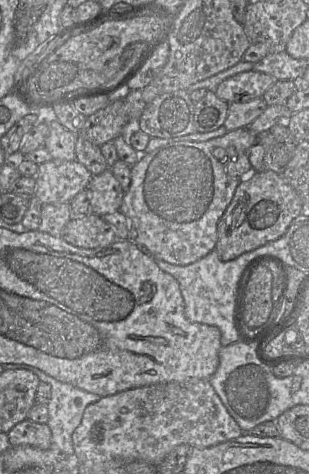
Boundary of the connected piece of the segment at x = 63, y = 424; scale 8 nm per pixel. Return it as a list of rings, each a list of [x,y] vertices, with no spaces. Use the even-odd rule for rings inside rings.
[[[27,366],[34,369],[40,381],[51,385],[51,398],[47,403],[47,424],[52,432],[51,449],[64,456],[73,455],[72,434],[81,423],[86,407],[102,397],[60,382],[36,367]]]

